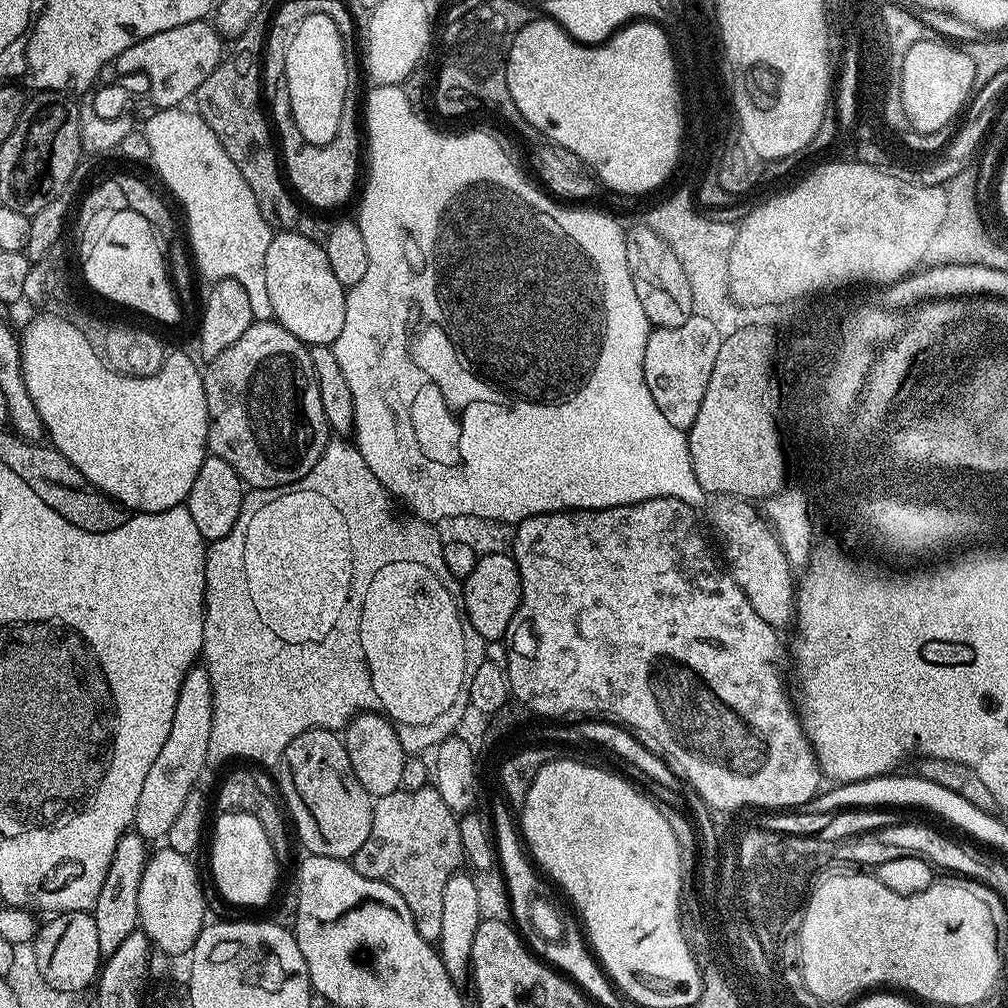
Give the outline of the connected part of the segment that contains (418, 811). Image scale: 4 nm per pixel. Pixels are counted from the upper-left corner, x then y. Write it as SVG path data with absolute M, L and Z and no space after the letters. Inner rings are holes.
M434 786L413 792L397 790L375 797L372 805L370 838L362 842L362 850L350 861L352 868L366 878L386 882L402 894L402 902L410 906L418 934L430 942L441 939L443 934L442 894L446 882L459 873L465 863L457 813L442 802L442 794Z

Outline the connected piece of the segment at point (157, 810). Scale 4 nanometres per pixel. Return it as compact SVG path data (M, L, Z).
M193 666L182 682L182 690L178 690L178 706L174 706L174 722L170 722L170 734L166 737L158 758L154 758L154 766L146 773L142 791L138 797L138 806L134 810L132 824L134 830L146 842L152 840L163 841L168 835L170 826L178 819L178 814L190 798L190 794L197 791L200 775L204 772L204 763L209 763L208 747L210 746L210 730L212 729L212 687L210 674L203 666Z

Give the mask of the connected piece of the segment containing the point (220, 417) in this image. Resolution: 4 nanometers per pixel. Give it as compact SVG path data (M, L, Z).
M275 319L258 320L248 327L246 334L242 334L242 338L238 338L238 342L234 342L234 346L222 350L222 354L218 354L218 358L207 361L206 367L203 369L202 375L206 406L208 407L208 452L211 455L230 462L230 466L234 466L234 470L240 476L240 479L252 490L258 488L285 488L287 484L298 482L303 476L310 474L310 470L314 470L318 458L322 458L322 454L328 445L330 429L326 414L322 410L320 383L314 374L314 362L312 361L309 345L304 344L298 338L294 338L294 334L290 334L290 330L286 330L276 323Z

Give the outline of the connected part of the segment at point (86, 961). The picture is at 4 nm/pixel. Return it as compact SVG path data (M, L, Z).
M61 912L49 920L52 921L45 928L43 925L37 931L34 941L41 978L56 990L78 994L97 979L102 967L98 926L94 926L91 912Z

